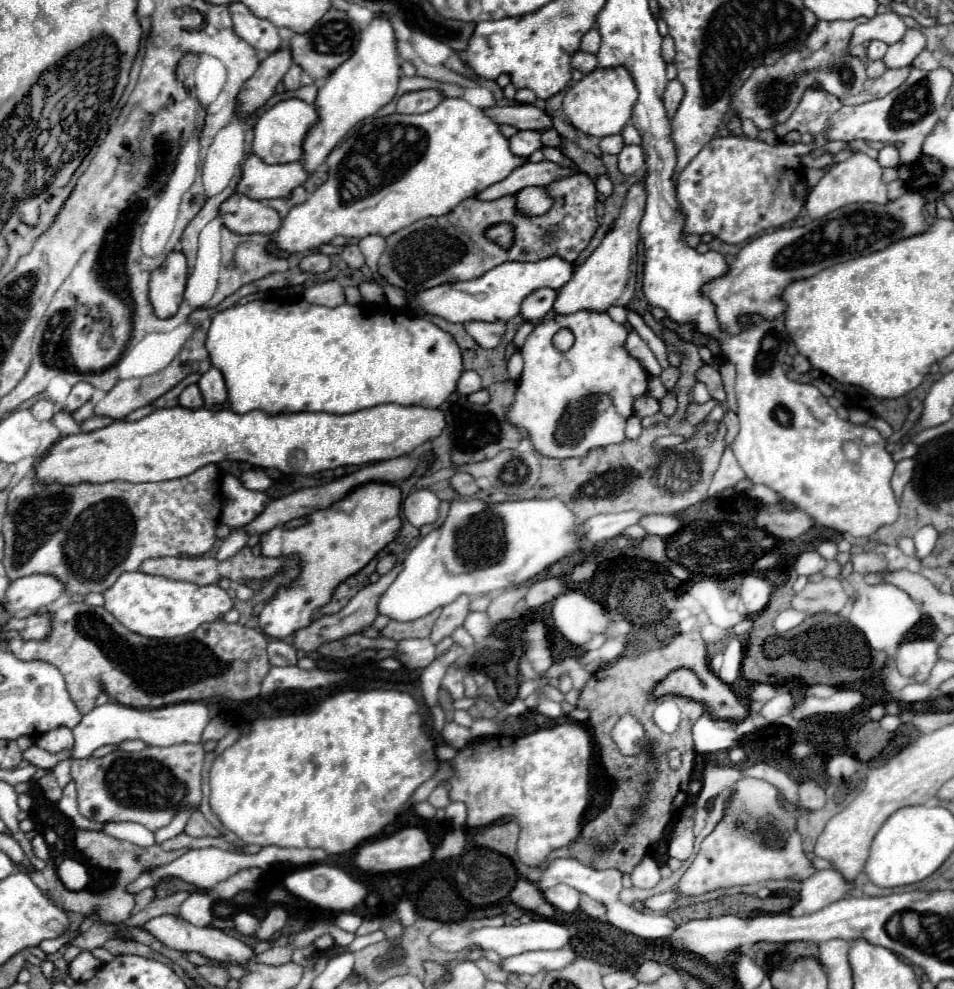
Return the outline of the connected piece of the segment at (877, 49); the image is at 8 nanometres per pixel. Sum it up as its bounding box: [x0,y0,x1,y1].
[868,40,888,60]

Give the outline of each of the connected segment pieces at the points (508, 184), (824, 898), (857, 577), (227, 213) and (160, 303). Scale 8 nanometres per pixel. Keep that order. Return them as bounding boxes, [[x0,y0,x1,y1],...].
[[476,160,574,200],[792,870,854,916],[846,574,922,656],[220,194,282,234],[150,252,186,318]]

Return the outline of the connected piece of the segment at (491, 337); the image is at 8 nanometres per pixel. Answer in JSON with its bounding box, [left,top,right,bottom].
[464,322,506,348]

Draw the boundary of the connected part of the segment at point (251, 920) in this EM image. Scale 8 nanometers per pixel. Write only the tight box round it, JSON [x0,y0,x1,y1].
[234,912,260,936]

